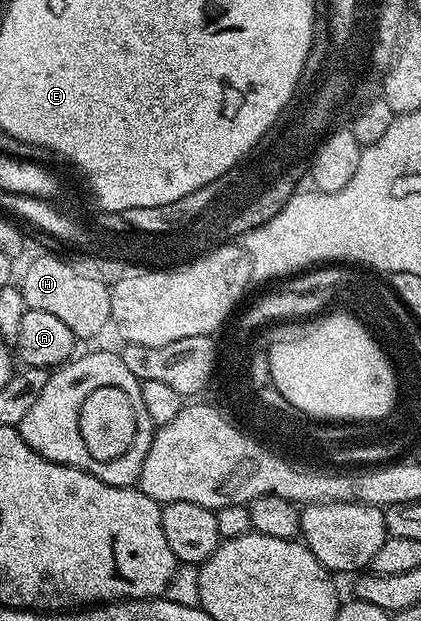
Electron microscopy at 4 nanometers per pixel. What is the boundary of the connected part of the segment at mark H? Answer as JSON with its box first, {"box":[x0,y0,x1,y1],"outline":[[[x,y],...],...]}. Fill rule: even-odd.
{"box":[19,257,111,339],"outline":[[[37,257],[19,273],[19,288],[26,309],[47,311],[55,315],[78,339],[97,337],[111,325],[110,286],[80,276],[68,260],[61,257]]]}

